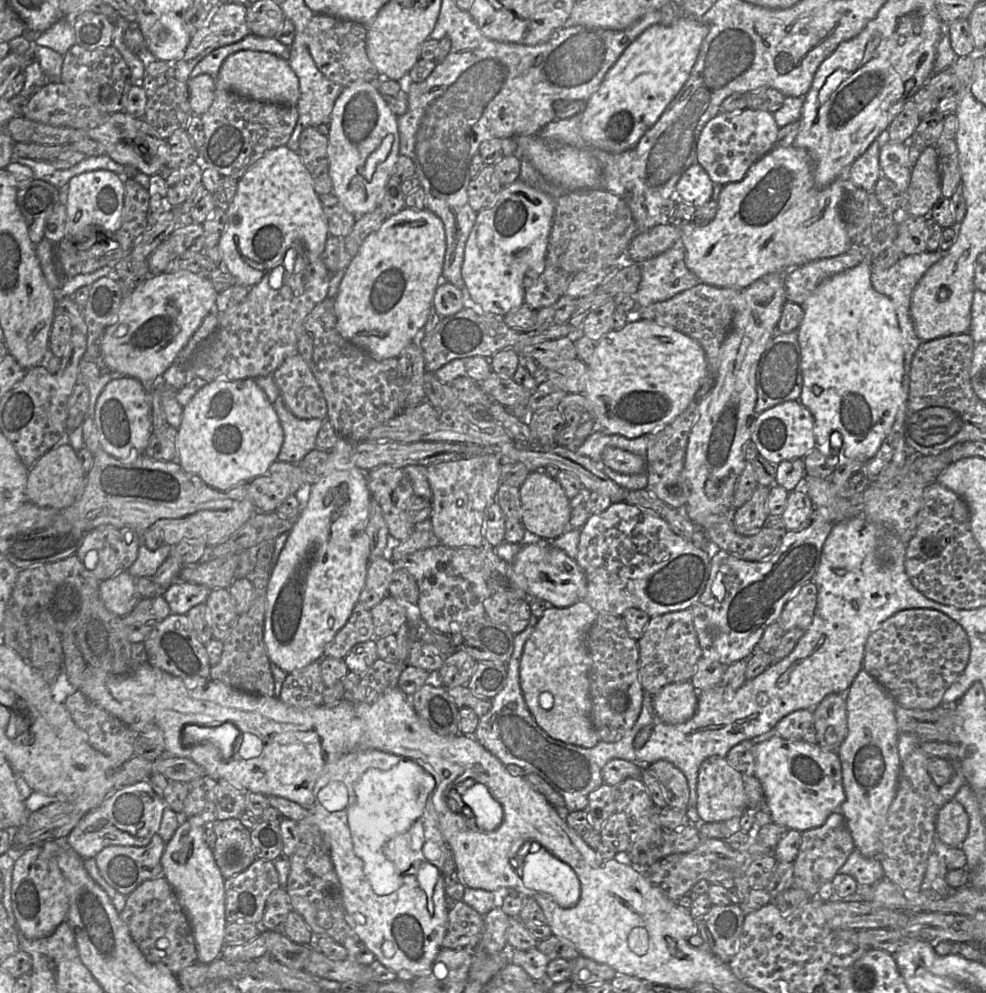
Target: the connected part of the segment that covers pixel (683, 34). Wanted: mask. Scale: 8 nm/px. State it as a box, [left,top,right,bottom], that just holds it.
[582,16,708,154]

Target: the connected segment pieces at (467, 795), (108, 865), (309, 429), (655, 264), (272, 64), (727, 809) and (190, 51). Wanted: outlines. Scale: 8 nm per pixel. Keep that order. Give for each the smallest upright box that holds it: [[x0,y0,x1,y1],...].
[[449,782,502,831],[96,833,166,896],[273,397,327,464],[631,248,703,307],[216,50,300,105],[695,756,749,823],[173,2,249,83]]

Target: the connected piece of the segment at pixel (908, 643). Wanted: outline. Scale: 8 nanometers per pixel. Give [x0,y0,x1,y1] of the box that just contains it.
[863,608,970,710]

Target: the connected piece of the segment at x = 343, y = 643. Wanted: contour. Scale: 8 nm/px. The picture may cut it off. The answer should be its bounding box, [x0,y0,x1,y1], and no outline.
[323,604,374,659]

